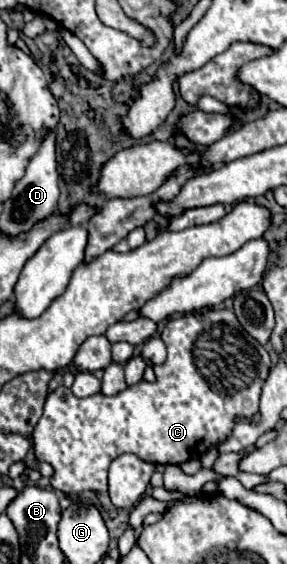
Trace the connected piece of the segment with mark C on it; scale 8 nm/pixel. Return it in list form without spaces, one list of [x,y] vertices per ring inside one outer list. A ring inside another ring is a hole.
[[[198,311],[188,313],[178,319],[170,319],[160,333],[162,341],[168,349],[168,359],[164,365],[154,367],[156,383],[136,383],[122,393],[106,397],[102,393],[90,397],[76,397],[64,385],[58,385],[44,403],[44,415],[40,417],[34,433],[32,445],[38,461],[46,461],[54,467],[54,475],[50,479],[52,487],[62,493],[82,493],[82,491],[98,491],[104,493],[108,489],[108,467],[110,463],[124,455],[134,453],[140,459],[162,463],[162,465],[180,465],[188,459],[200,459],[210,447],[218,445],[226,439],[234,427],[234,417],[244,415],[252,417],[258,411],[258,399],[262,385],[268,377],[270,355],[254,337],[250,337],[238,323],[232,311]],[[196,363],[214,363],[214,387],[210,387],[208,379],[212,375],[202,375]]]

